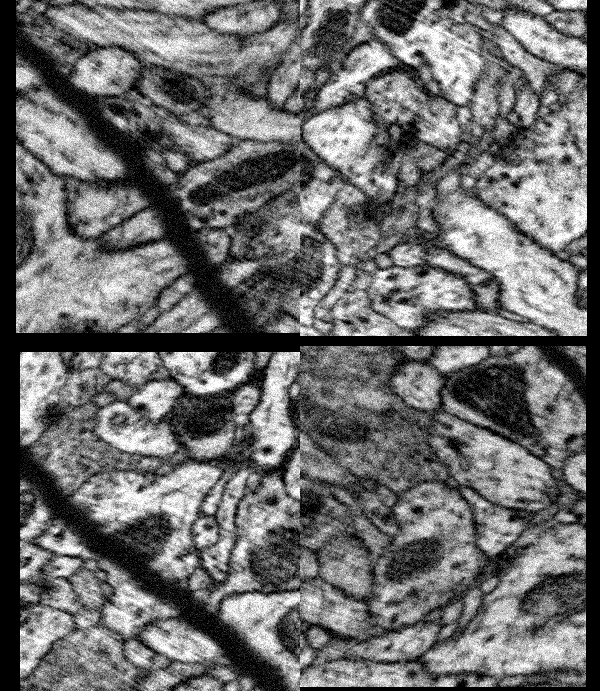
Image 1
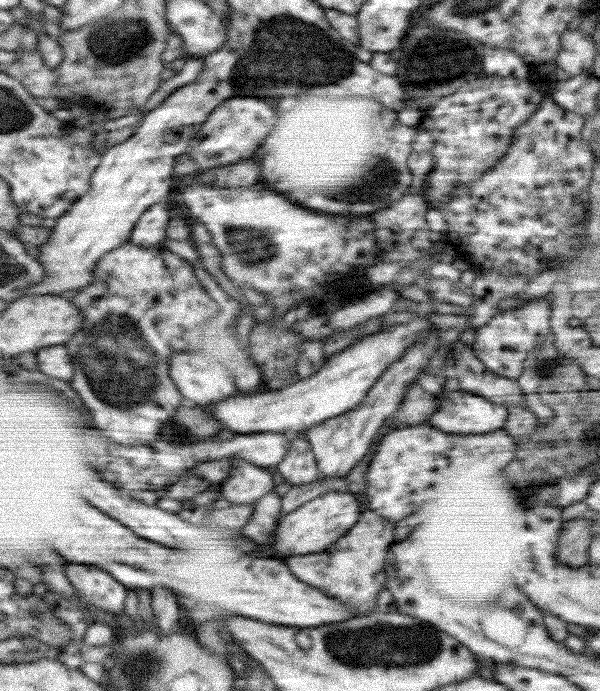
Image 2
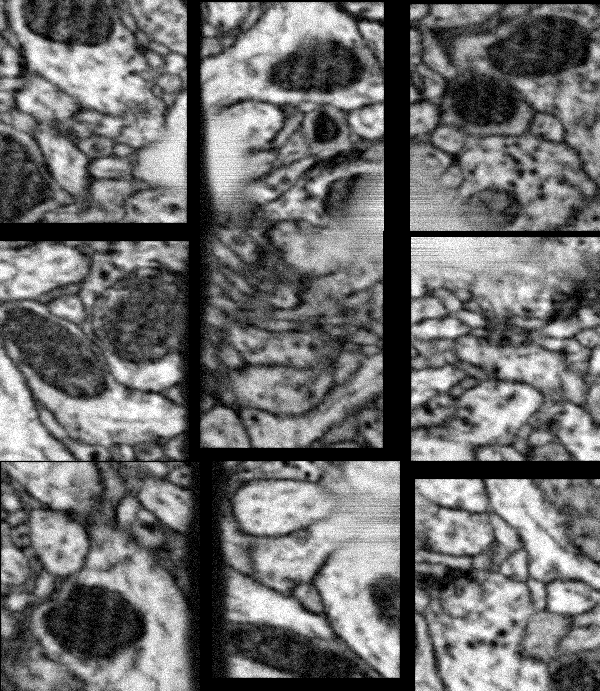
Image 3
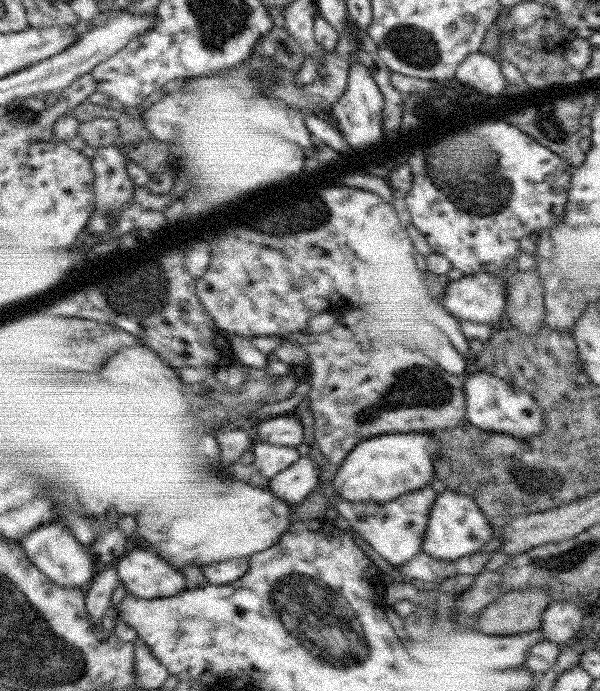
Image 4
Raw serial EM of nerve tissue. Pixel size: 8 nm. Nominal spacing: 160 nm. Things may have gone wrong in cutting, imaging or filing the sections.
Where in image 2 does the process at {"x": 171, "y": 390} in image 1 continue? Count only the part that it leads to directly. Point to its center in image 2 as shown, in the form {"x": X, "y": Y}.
{"x": 500, "y": 63}

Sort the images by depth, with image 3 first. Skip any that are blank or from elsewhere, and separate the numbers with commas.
3, 2, 1, 4

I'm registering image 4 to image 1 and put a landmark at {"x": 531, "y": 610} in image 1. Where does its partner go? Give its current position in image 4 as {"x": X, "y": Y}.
{"x": 345, "y": 634}

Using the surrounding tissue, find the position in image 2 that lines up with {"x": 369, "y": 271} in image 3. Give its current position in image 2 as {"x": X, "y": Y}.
{"x": 393, "y": 246}

